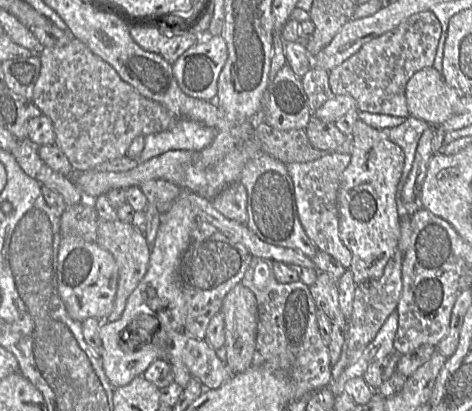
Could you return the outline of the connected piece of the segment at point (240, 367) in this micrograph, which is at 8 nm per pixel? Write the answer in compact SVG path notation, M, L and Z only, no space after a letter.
M238 283L225 295L223 302L222 302L220 312L223 315L224 323L225 323L225 343L222 348L224 348L226 350L226 360L223 360L221 357L219 357L219 358L223 362L225 362L234 373L243 372L253 365L253 358L254 358L255 351L256 351L256 333L257 333L257 324L258 324L258 310L257 310L256 297L254 295L254 293L249 288L245 287L241 283Z

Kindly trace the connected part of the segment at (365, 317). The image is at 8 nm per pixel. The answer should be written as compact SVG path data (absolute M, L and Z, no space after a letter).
M397 249L386 264L383 274L376 279L356 285L353 311L346 329L348 366L358 362L365 348L374 340L388 317L396 312L402 289L402 253Z

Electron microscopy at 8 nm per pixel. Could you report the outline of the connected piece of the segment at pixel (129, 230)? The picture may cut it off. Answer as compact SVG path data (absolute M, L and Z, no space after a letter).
M99 218L97 239L95 242L113 255L117 265L118 284L114 300L114 308L107 319L101 320L102 322L115 321L121 317L129 295L137 287L138 283L147 271L151 244L147 241L145 235L132 223L125 223L119 219L106 221L99 220Z

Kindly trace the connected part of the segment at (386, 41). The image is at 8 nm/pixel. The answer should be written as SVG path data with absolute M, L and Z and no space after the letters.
M428 10L416 13L403 21L395 29L365 43L354 55L329 71L329 85L334 96L349 95L356 102L356 110L374 114L408 117L406 85L418 71L432 67L441 38L442 27L436 15Z

